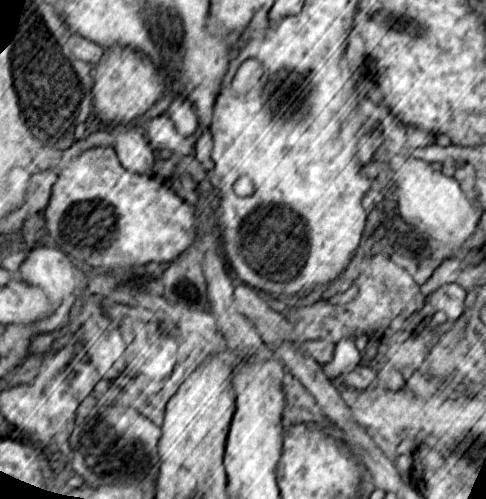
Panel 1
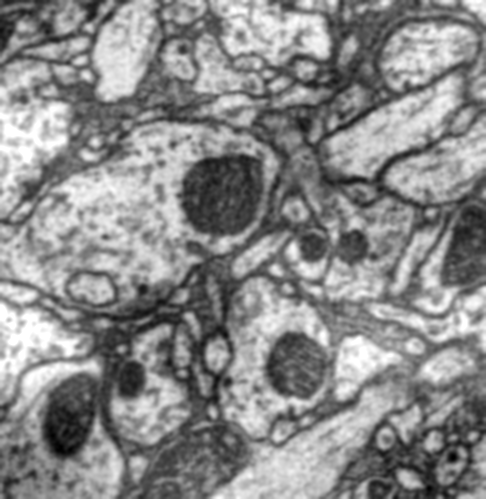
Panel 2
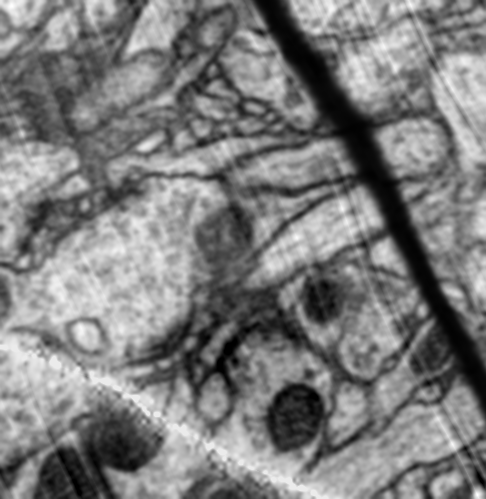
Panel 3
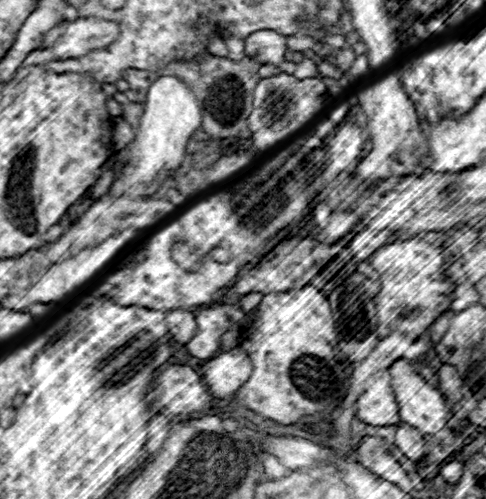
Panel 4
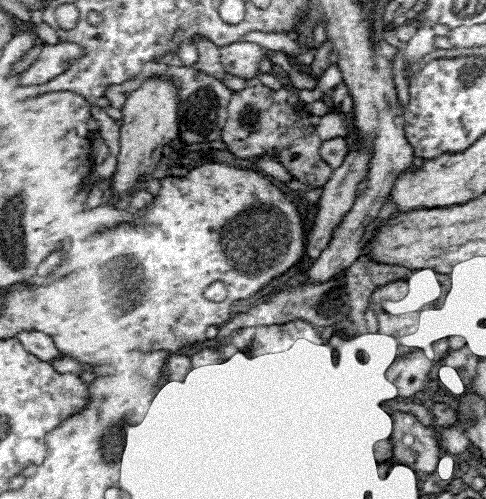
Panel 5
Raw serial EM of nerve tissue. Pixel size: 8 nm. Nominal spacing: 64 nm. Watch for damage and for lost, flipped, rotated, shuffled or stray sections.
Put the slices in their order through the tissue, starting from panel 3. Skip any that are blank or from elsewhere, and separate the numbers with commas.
3, 2, 1, 5, 4

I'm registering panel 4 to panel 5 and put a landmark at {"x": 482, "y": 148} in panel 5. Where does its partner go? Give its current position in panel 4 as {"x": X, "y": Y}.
{"x": 485, "y": 106}

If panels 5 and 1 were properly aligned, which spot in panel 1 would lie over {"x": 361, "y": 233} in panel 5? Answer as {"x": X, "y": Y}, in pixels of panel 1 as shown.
{"x": 237, "y": 342}

